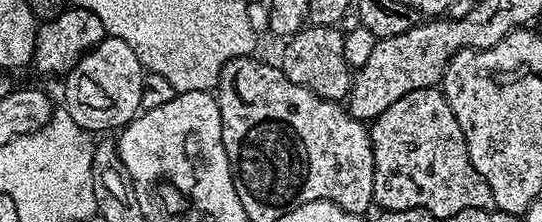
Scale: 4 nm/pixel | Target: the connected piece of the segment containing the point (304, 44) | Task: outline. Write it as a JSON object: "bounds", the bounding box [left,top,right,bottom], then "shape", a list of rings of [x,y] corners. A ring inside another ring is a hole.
{"bounds":[280,24,352,102],"shape":[[[315,24],[303,26],[285,41],[280,67],[282,73],[296,86],[304,86],[325,100],[342,102],[349,97],[352,69],[344,56],[343,33],[334,26]]]}

